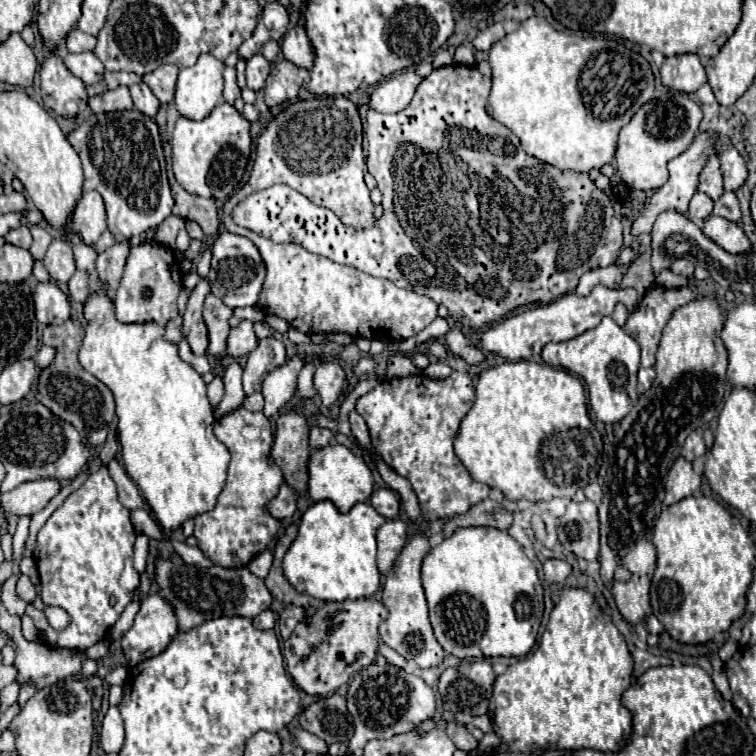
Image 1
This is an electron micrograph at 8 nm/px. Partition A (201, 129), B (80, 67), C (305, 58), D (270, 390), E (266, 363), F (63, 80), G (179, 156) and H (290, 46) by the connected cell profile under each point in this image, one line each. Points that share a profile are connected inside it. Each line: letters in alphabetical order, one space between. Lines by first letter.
A G
B
C H
D
E
F

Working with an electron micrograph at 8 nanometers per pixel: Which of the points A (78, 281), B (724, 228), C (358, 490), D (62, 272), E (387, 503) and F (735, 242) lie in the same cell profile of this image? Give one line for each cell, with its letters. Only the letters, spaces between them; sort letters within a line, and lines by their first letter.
A
B F
C
D
E

